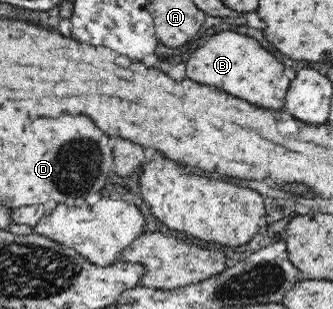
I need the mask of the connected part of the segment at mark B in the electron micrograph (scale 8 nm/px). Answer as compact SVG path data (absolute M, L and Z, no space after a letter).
M222 30L198 47L185 62L186 77L201 85L215 86L233 97L263 109L284 110L290 81L283 75L283 63L279 63L249 36Z

